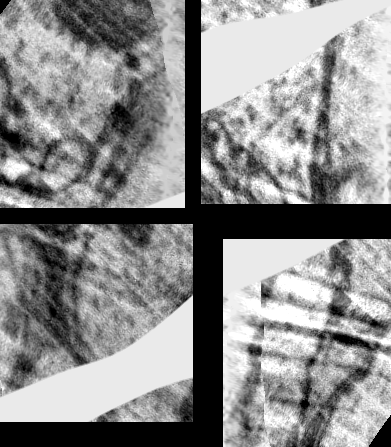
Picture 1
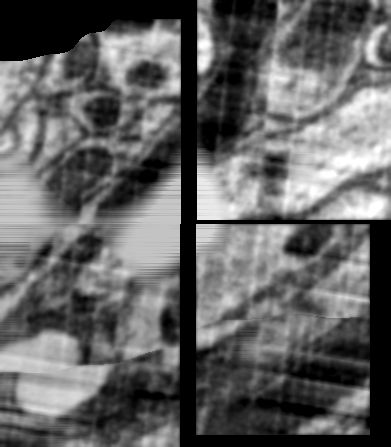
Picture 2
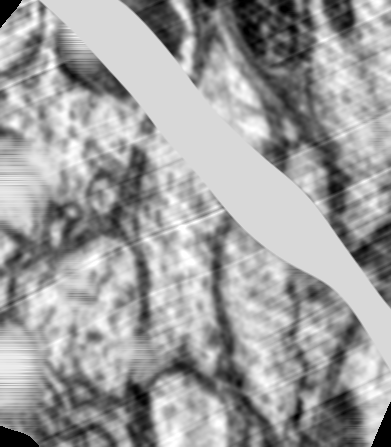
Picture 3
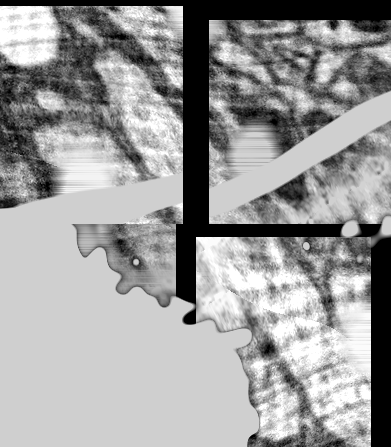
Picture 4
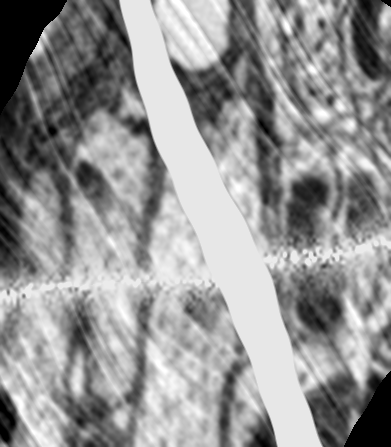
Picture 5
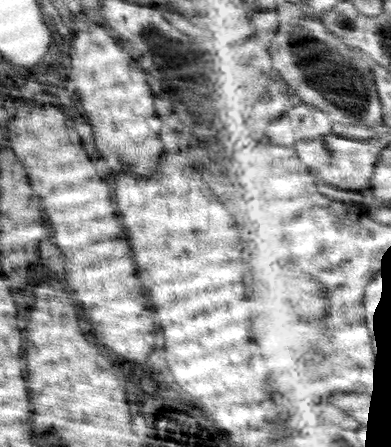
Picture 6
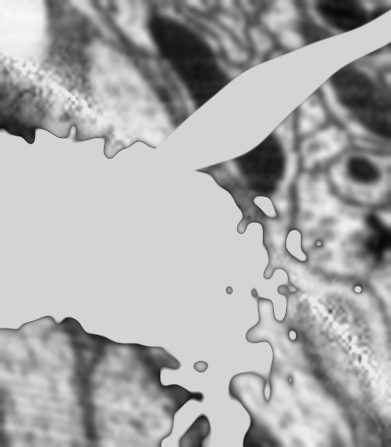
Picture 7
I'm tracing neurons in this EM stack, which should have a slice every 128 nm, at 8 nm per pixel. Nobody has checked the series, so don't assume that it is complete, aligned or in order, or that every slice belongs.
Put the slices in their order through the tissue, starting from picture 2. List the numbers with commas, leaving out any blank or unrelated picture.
2, 5, 4, 7, 6, 3, 1

